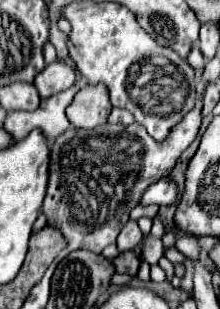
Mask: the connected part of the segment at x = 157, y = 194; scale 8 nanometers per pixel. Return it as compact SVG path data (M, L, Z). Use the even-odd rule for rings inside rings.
M160 179L158 183L150 185L150 189L146 189L140 205L170 205L176 197L176 185L172 185L168 179Z

